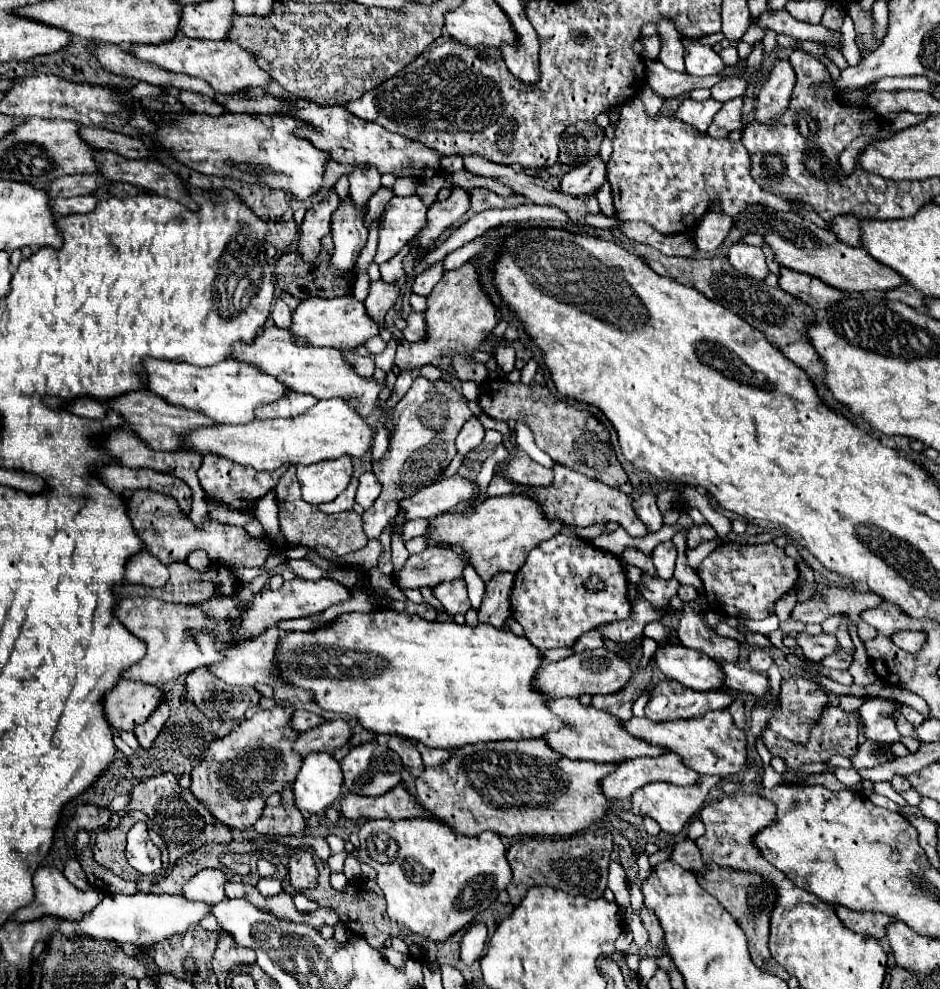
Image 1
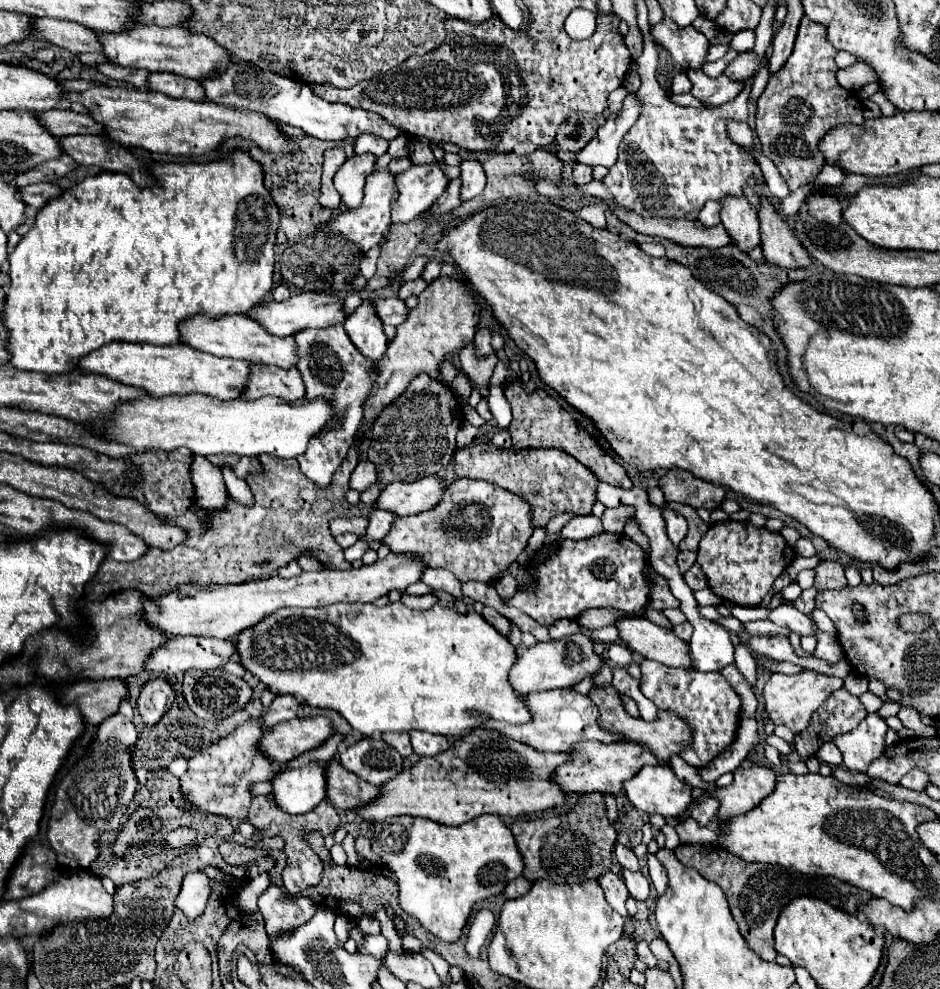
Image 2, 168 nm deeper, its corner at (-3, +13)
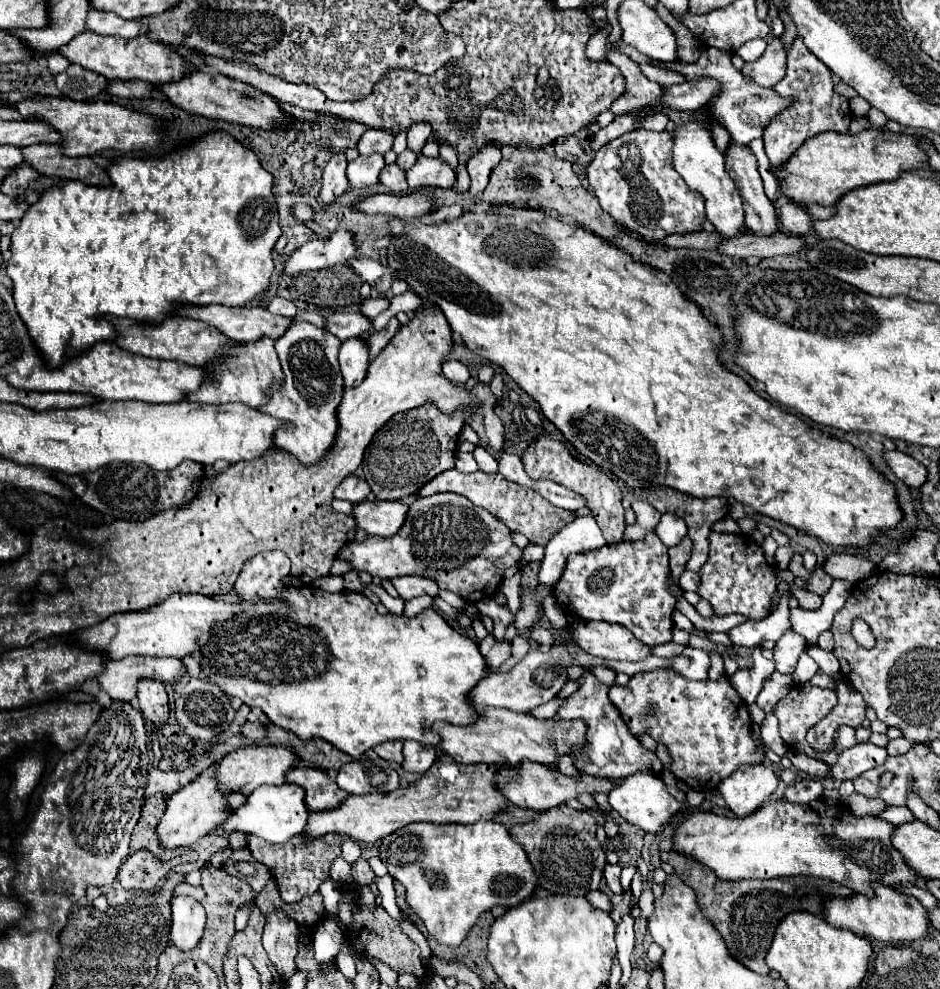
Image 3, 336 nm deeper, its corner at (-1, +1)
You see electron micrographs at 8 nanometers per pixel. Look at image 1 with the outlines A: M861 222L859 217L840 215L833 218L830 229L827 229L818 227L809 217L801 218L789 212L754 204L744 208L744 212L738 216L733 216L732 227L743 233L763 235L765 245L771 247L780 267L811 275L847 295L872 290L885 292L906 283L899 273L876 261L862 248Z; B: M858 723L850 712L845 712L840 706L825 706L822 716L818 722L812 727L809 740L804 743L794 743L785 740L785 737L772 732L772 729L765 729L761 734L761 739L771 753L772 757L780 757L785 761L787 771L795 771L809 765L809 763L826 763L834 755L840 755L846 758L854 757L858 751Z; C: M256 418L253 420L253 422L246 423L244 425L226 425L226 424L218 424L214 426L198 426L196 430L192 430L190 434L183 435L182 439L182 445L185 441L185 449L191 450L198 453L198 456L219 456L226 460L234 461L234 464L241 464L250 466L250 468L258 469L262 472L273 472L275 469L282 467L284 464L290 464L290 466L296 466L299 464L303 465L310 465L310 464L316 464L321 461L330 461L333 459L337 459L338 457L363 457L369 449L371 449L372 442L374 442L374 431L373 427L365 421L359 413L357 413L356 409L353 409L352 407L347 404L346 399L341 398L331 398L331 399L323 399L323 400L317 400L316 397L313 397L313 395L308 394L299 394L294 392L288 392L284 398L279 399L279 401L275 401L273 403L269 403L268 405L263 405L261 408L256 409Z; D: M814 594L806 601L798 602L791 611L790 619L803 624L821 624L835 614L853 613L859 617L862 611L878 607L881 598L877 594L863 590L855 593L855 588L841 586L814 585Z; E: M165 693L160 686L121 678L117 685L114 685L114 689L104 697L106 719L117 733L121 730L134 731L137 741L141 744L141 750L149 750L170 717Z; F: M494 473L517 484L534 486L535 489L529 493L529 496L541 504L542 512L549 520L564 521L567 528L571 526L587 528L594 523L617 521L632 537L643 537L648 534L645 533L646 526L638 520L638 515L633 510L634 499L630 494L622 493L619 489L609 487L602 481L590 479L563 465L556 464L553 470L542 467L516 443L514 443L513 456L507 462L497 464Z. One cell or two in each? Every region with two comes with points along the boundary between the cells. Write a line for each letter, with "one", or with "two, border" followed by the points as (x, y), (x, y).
A: two, border (829, 229), (847, 244), (861, 246)
B: one
C: two, border (318, 400), (314, 405), (297, 416), (267, 419), (256, 418)
D: one
E: two, border (167, 702), (162, 702), (146, 720), (137, 724), (134, 730)
F: two, border (553, 470), (553, 479), (549, 486), (538, 485), (535, 487)

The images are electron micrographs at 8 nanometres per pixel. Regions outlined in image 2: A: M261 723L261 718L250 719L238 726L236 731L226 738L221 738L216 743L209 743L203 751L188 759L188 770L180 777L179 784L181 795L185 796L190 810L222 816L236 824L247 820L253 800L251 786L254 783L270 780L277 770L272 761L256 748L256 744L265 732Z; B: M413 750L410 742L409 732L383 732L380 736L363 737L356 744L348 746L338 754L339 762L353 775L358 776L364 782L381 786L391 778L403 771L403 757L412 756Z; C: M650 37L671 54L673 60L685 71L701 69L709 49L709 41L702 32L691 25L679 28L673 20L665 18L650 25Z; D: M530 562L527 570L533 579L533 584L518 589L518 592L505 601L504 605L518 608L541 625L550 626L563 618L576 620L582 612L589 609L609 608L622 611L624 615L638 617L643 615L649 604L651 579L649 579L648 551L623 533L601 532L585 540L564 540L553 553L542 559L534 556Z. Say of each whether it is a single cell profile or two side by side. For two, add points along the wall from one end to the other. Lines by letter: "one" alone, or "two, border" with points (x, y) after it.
A: one
B: two, border (380, 736), (391, 746), (402, 757)
C: one
D: one

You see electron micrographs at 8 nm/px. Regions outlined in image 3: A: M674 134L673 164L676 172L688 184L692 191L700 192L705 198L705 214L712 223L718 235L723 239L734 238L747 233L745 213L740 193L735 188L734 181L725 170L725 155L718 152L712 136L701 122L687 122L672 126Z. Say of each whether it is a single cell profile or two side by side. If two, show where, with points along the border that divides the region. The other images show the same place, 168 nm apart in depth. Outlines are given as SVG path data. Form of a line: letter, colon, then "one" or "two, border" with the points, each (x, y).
A: one

